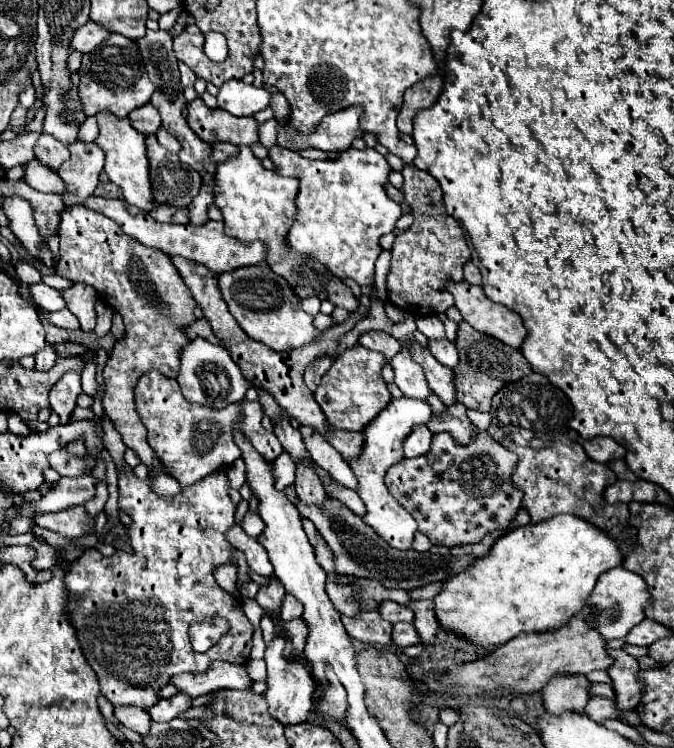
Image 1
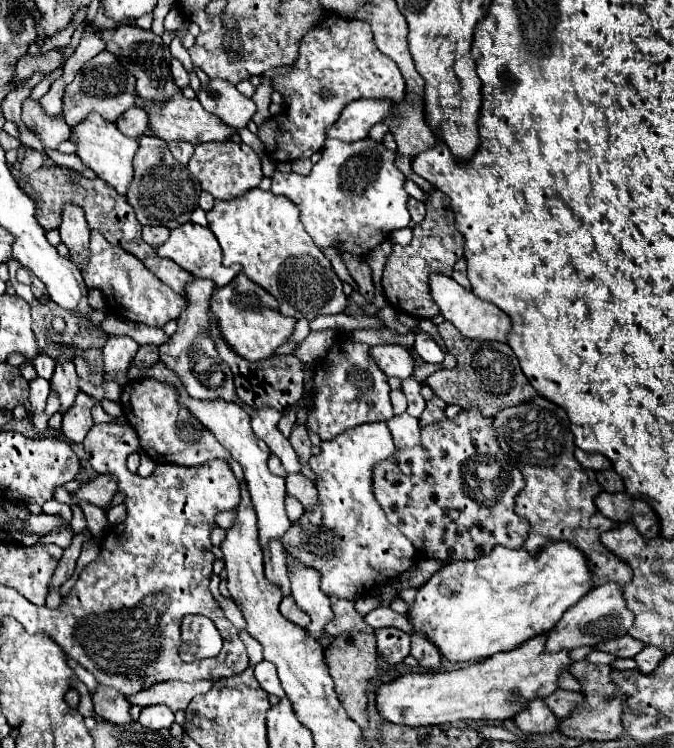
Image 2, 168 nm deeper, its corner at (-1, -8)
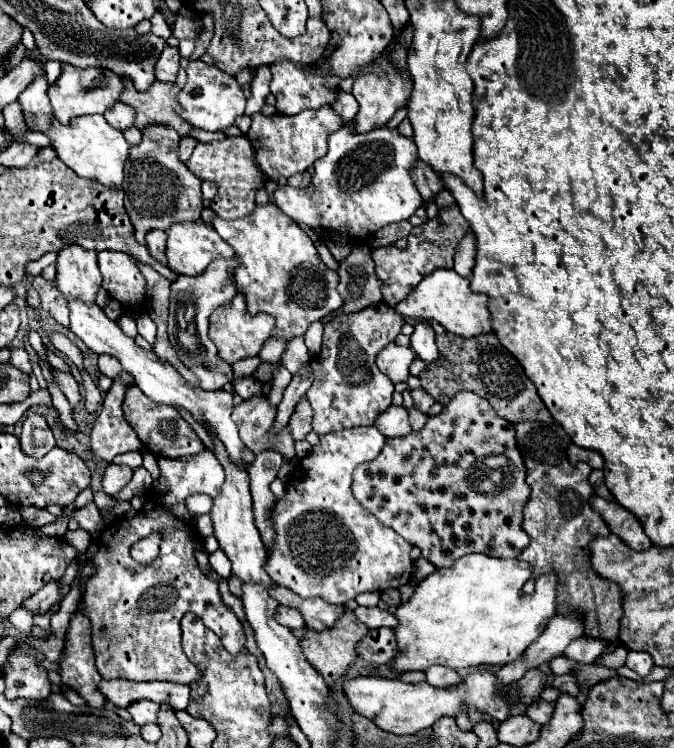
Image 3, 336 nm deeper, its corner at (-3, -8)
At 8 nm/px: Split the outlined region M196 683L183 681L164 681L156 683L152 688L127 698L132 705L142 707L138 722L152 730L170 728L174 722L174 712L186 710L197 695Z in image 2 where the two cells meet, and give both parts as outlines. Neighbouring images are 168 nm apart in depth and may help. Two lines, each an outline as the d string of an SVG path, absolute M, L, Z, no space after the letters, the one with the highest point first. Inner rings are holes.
M174 680L156 683L152 688L127 698L127 701L142 708L163 704L170 707L172 712L175 712L178 709L186 710L197 694L196 683L188 684Z
M163 704L151 705L143 707L138 722L148 729L159 730L170 728L174 722L174 717L174 712L170 707Z

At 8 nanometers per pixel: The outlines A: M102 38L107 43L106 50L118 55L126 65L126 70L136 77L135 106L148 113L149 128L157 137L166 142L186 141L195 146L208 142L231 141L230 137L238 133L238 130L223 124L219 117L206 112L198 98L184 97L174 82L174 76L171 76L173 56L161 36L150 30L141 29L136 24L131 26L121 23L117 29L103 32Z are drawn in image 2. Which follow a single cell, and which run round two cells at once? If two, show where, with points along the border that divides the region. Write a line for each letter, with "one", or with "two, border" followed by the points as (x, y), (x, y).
A: two, border (181, 92), (167, 98), (162, 103), (154, 103), (137, 96)

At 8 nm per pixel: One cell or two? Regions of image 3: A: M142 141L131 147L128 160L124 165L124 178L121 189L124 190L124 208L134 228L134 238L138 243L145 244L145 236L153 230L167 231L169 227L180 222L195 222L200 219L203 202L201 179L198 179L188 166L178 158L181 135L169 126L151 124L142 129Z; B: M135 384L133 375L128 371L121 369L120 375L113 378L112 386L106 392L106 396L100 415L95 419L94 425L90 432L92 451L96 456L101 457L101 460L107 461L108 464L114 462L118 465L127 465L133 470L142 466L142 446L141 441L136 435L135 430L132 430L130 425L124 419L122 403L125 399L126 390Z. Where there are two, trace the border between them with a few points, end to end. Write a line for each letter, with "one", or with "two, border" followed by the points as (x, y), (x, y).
A: one
B: two, border (141, 449), (131, 449), (123, 452), (113, 461)

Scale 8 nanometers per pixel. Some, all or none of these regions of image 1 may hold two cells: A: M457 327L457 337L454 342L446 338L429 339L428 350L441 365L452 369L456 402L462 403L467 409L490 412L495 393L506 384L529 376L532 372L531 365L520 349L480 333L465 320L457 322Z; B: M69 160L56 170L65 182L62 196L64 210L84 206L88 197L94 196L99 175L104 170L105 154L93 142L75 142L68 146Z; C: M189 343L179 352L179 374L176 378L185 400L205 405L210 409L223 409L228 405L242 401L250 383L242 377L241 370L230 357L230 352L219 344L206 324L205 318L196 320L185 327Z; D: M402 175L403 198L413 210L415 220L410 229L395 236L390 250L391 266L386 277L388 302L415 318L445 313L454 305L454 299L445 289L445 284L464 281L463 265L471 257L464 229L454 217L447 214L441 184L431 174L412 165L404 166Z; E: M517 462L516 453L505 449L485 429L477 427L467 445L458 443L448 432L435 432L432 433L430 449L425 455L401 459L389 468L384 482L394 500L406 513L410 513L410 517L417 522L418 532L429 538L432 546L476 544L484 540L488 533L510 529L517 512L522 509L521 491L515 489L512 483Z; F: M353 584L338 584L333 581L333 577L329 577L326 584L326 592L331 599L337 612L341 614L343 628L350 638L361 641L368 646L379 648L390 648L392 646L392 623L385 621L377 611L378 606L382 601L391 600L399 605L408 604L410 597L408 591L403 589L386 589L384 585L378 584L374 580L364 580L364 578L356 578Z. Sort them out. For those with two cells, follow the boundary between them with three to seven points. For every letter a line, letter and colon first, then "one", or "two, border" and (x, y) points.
A: two, border (454, 342), (458, 360), (452, 370)
B: one
C: two, border (189, 340), (195, 335), (202, 335), (218, 344)
D: one
E: one
F: two, border (376, 610), (361, 610), (352, 616), (341, 614)

